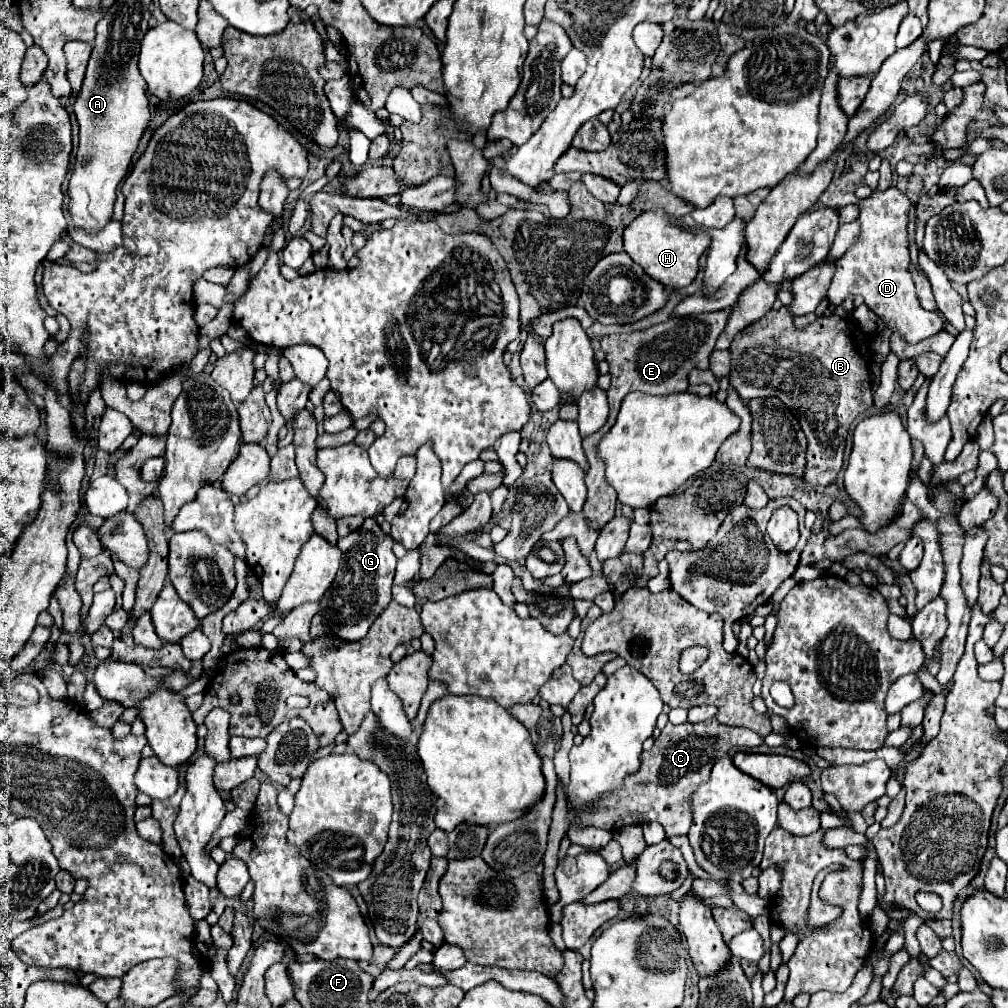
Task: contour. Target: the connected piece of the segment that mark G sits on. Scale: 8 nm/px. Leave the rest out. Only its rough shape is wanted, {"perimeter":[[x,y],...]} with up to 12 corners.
{"perimeter":[[373,518],[339,538],[341,570],[311,638],[357,642],[391,602],[397,564]]}

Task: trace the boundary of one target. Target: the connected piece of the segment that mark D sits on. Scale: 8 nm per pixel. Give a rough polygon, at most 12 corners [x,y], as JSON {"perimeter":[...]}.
{"perimeter":[[895,186],[859,206],[859,242],[827,292],[863,296],[911,344],[937,334],[909,272],[911,202]]}

